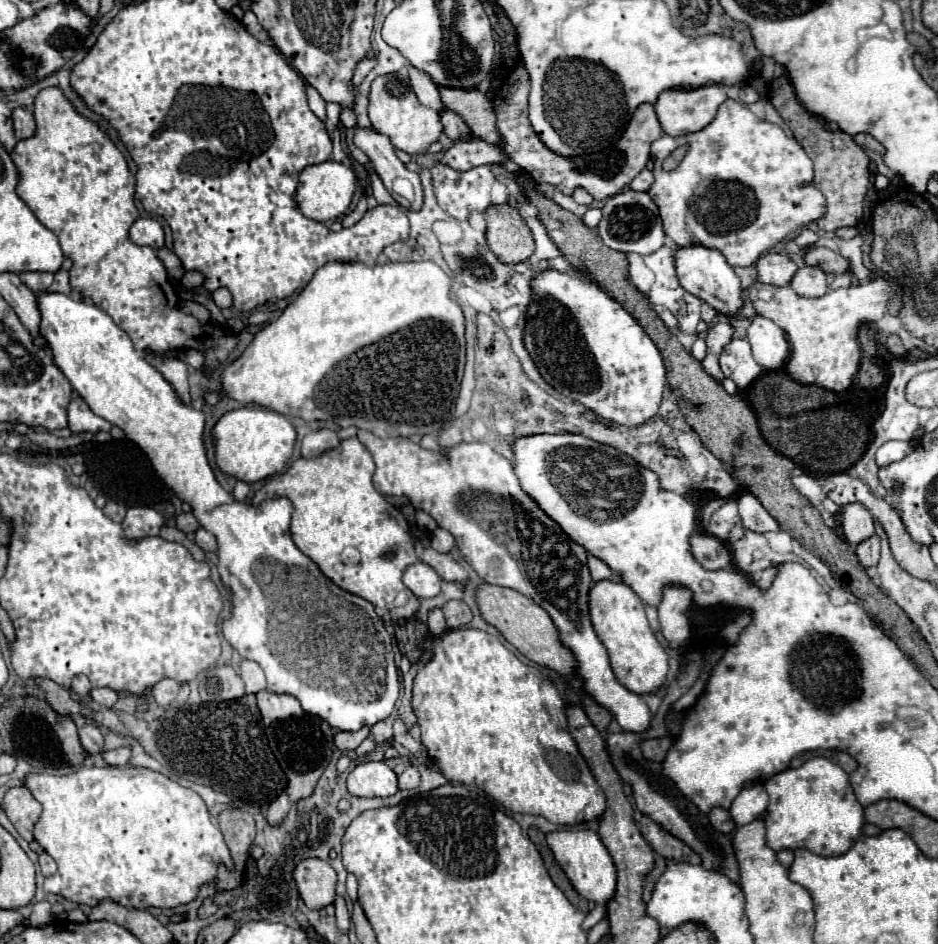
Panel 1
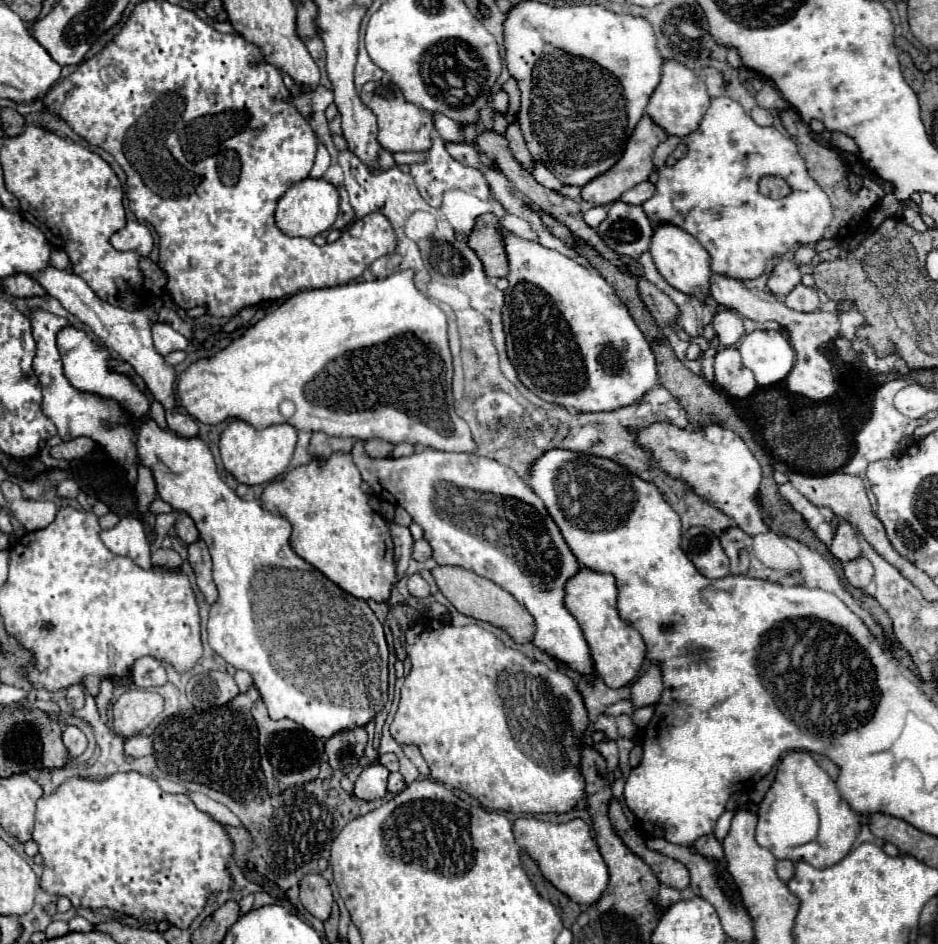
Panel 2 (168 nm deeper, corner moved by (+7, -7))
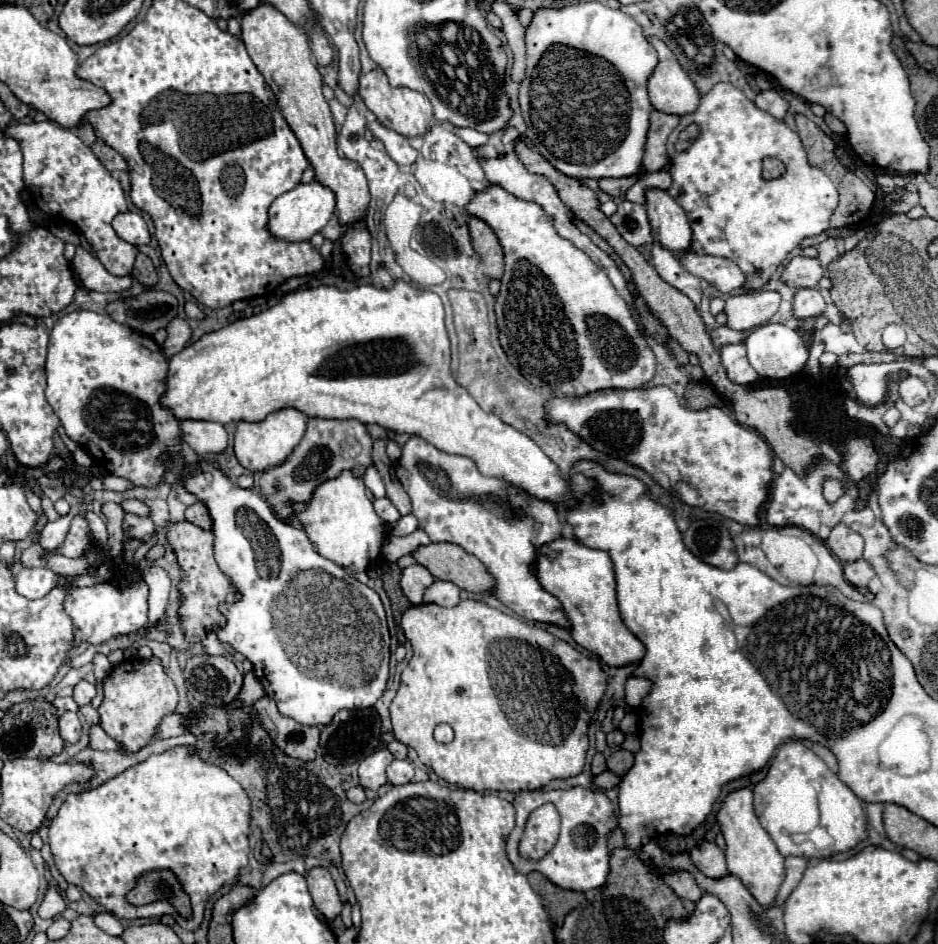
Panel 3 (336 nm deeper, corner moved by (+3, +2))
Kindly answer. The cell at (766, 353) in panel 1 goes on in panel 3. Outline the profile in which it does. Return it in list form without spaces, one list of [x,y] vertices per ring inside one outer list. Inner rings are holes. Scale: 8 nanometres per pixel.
[[[765,323],[755,327],[749,337],[745,339],[745,347],[747,347],[747,357],[749,363],[753,365],[753,369],[767,379],[785,379],[791,377],[799,371],[803,371],[807,359],[809,359],[809,349],[803,343],[801,335],[795,329],[789,329],[787,325],[781,323]]]

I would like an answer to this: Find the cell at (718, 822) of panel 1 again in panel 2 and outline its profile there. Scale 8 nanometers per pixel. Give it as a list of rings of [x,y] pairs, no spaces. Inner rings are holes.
[[[713,834],[701,836],[701,838],[693,844],[693,850],[695,850],[697,854],[701,854],[703,858],[707,858],[707,860],[721,860],[721,858],[723,858],[721,842],[719,842]]]

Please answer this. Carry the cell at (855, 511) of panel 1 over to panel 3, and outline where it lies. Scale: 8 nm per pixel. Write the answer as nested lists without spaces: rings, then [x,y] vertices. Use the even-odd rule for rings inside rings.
[[[839,523],[833,527],[829,539],[827,539],[827,547],[843,561],[857,561],[863,555],[863,537],[859,533],[855,533],[853,529],[849,529],[847,525]]]

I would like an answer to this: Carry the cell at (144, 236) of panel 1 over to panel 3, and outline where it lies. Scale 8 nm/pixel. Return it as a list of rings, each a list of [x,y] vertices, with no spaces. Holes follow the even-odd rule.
[[[131,211],[119,213],[119,215],[113,219],[113,229],[115,229],[115,233],[117,233],[123,241],[127,241],[127,243],[131,243],[131,245],[135,245],[135,247],[139,247],[139,245],[149,245],[149,241],[151,241],[149,227],[147,227],[145,219],[143,219],[139,213]]]

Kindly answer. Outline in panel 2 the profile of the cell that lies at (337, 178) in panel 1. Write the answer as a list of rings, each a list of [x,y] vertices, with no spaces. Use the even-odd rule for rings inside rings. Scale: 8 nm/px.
[[[305,178],[299,184],[293,184],[285,192],[285,196],[279,200],[277,210],[275,210],[275,224],[287,236],[313,238],[317,234],[327,232],[333,226],[333,222],[337,218],[337,212],[339,212],[337,188],[331,182],[323,180],[323,178],[319,178],[319,180]]]

